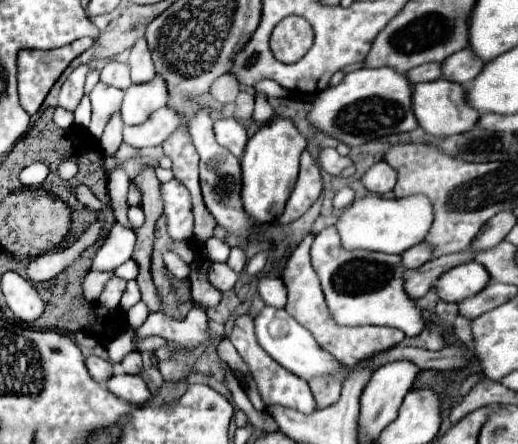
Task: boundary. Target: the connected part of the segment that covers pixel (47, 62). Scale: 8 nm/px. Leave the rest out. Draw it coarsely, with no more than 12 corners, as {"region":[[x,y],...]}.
{"region":[[92,38],[18,52],[18,94],[34,116]]}

